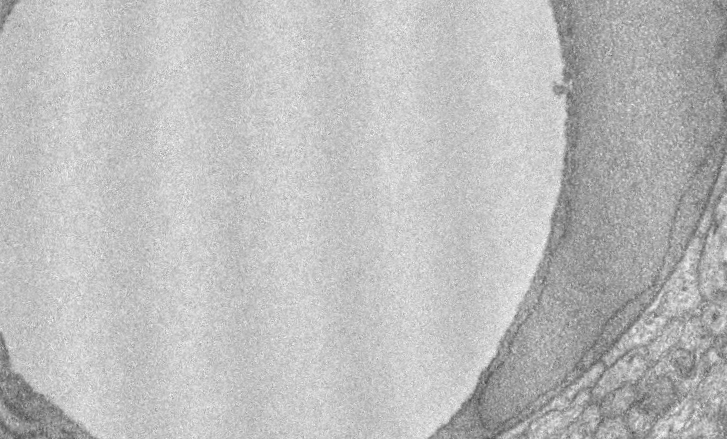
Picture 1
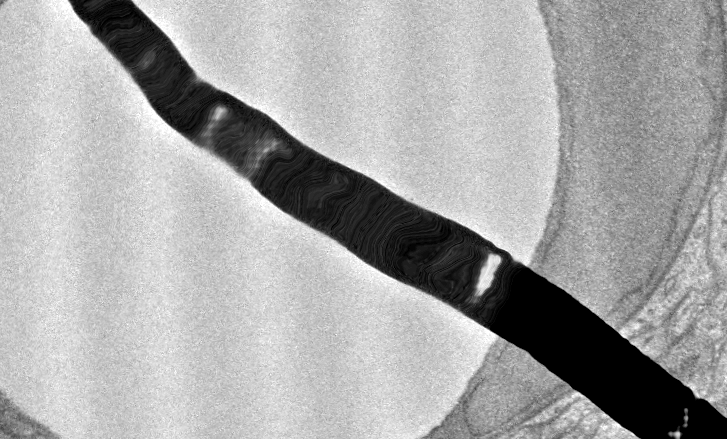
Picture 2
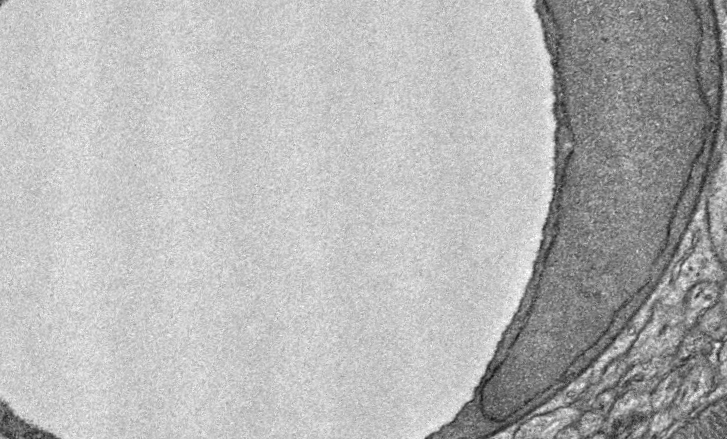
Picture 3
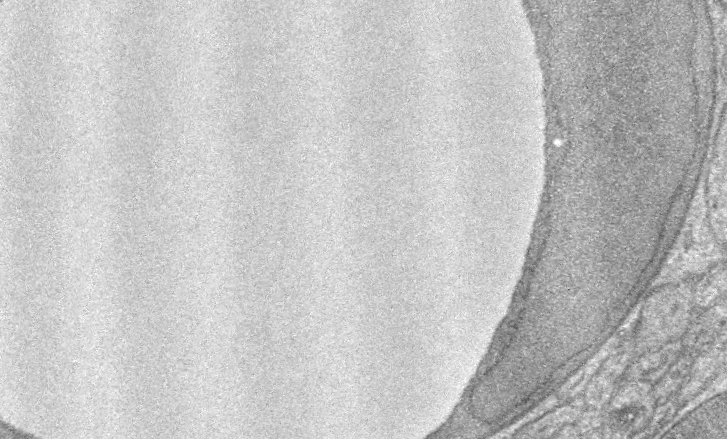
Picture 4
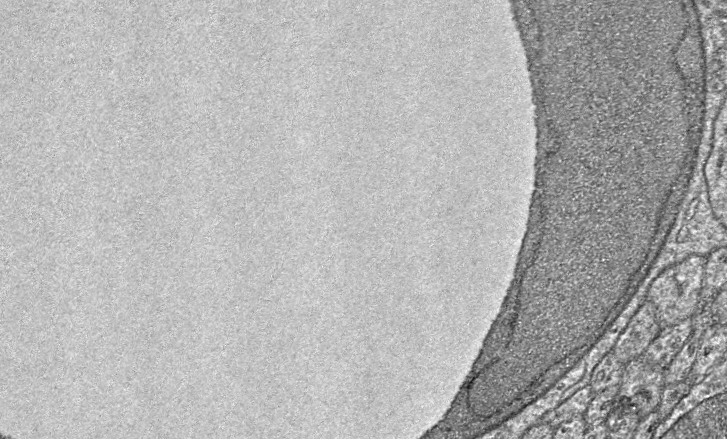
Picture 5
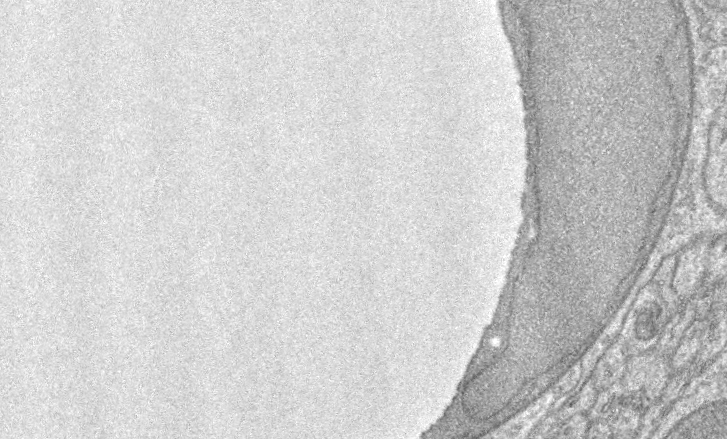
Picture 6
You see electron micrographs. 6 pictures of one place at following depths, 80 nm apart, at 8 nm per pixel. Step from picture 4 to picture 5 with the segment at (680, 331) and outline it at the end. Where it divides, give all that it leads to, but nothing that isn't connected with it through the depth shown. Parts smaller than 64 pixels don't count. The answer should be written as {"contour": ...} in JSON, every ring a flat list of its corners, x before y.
{"contour":[[691,255,684,261,666,268,652,282,647,299,654,304,656,318,662,329,677,325,688,318,691,318,692,321,699,300,699,294,703,287,705,263,705,257]]}

